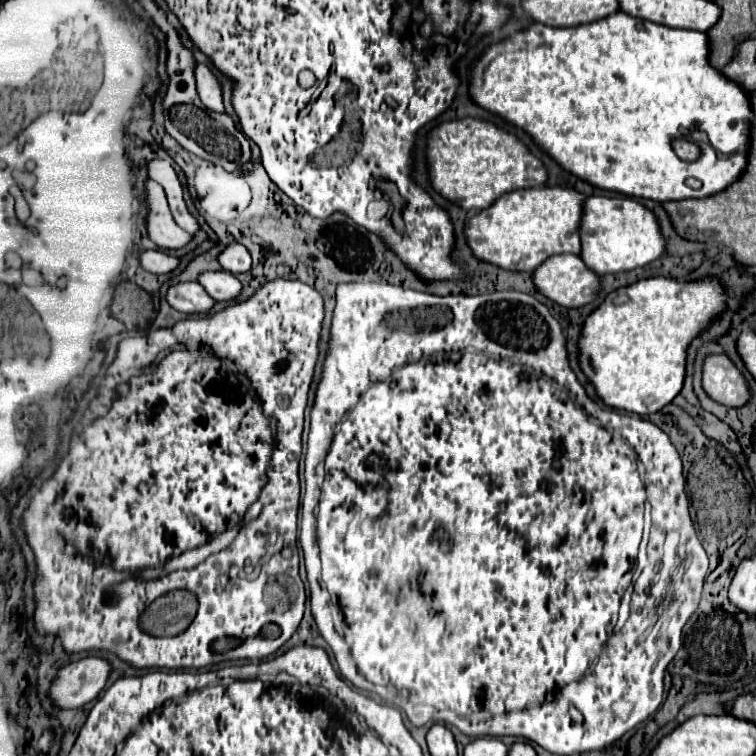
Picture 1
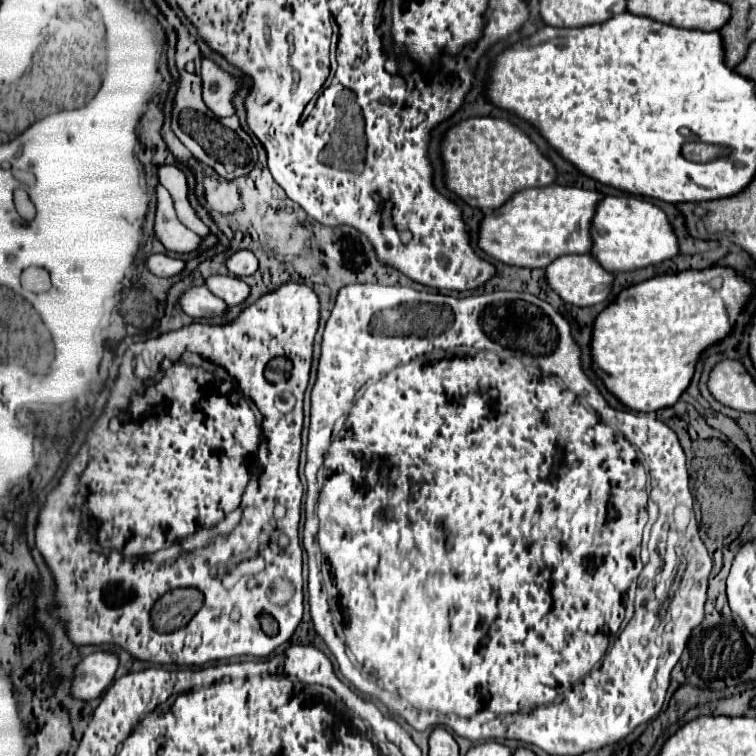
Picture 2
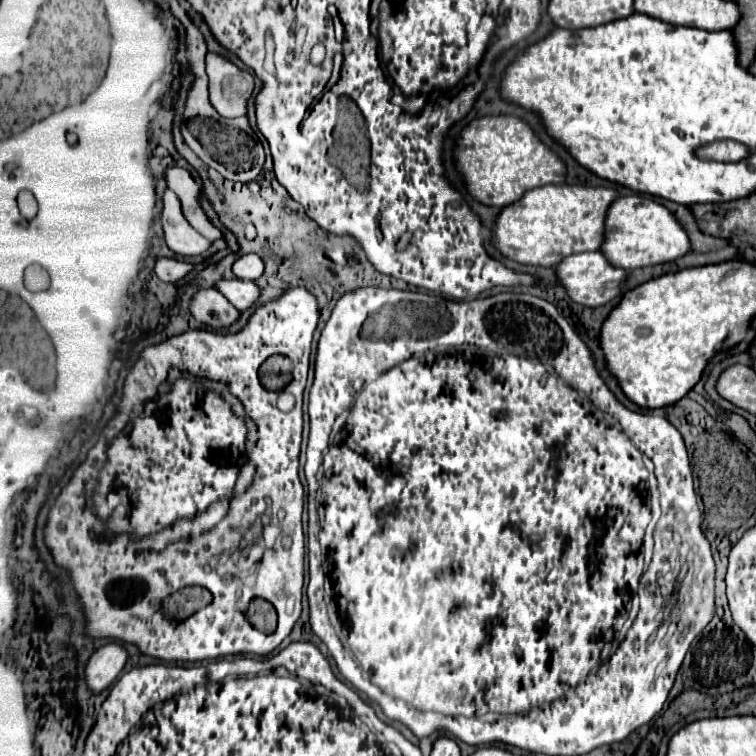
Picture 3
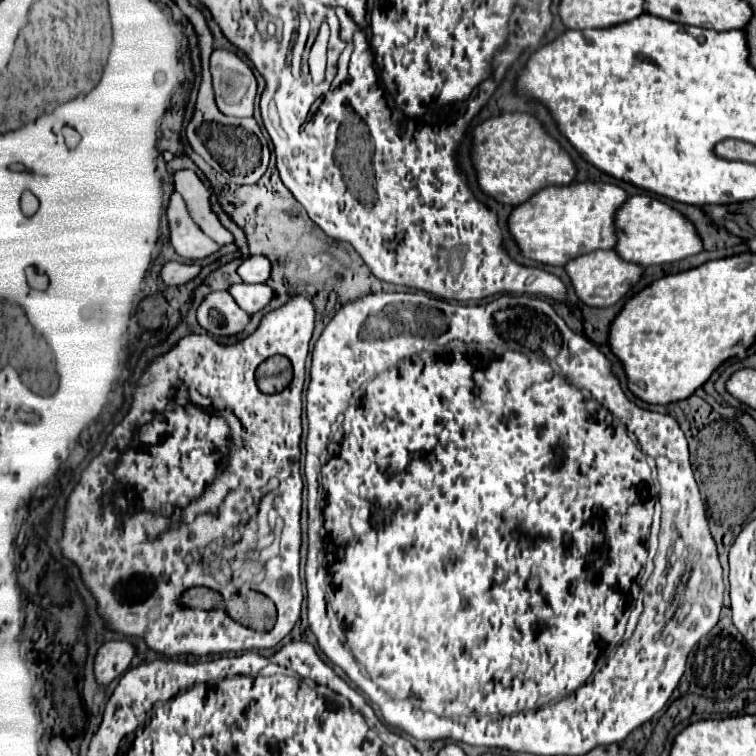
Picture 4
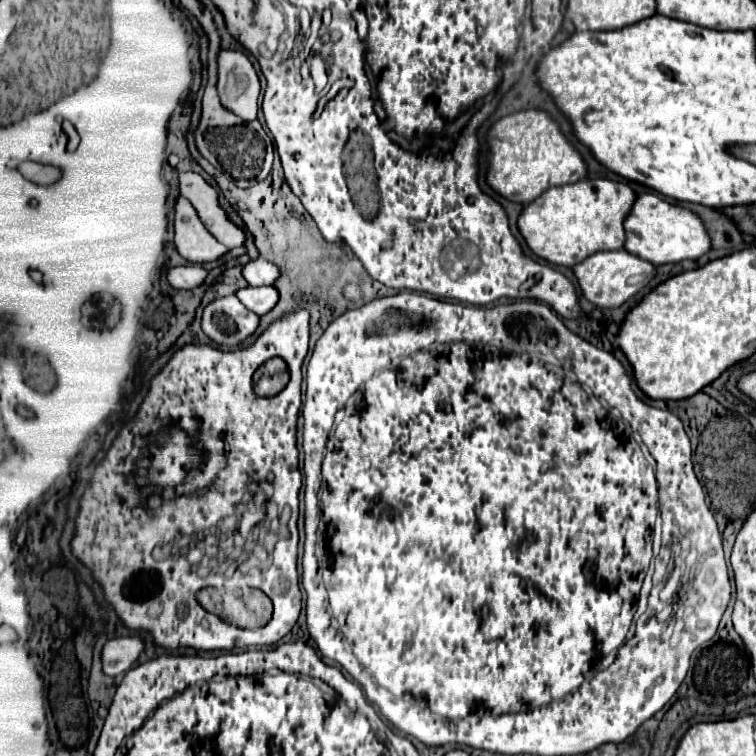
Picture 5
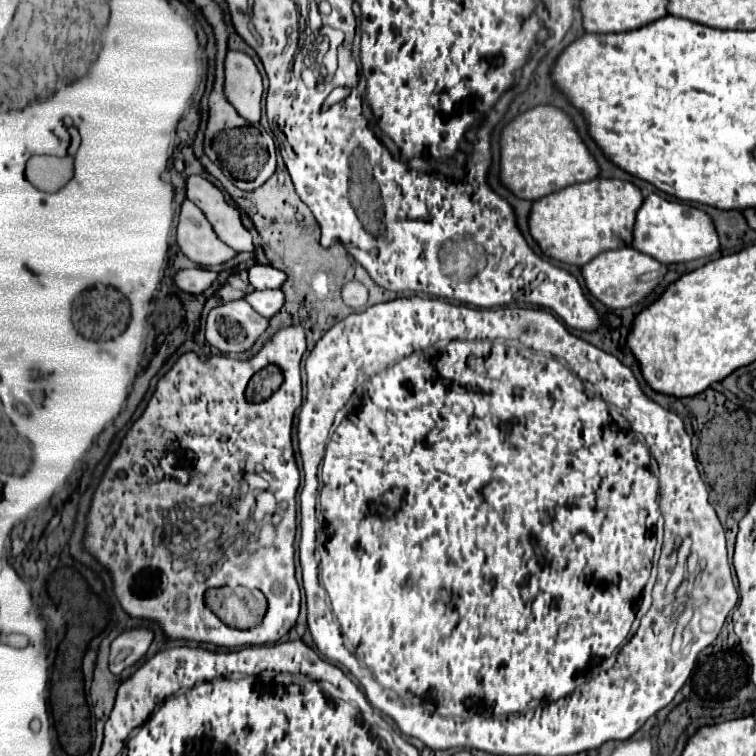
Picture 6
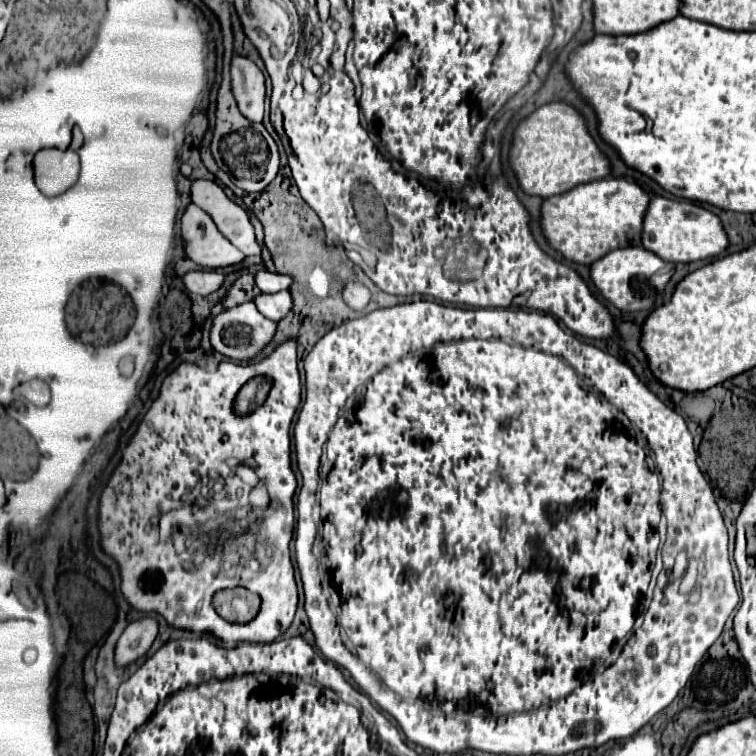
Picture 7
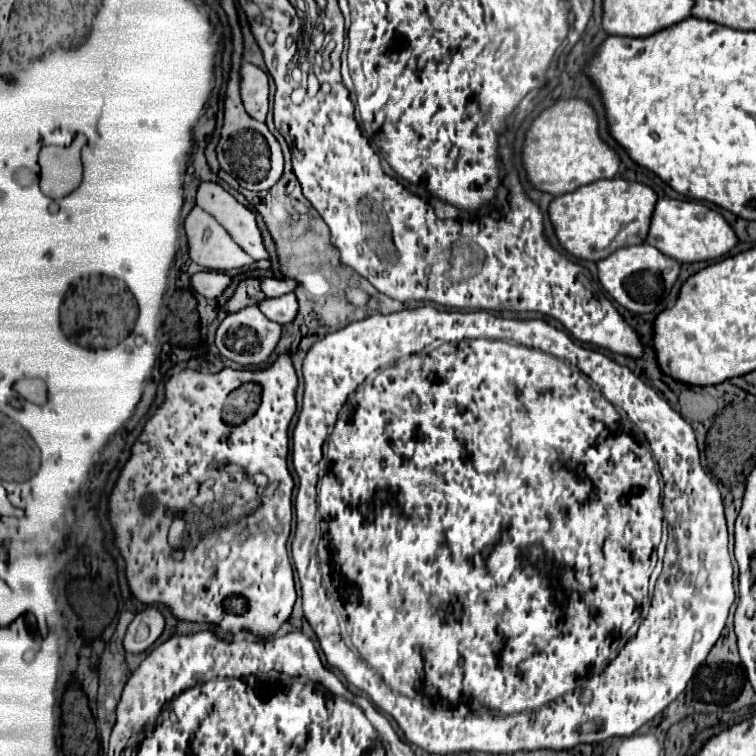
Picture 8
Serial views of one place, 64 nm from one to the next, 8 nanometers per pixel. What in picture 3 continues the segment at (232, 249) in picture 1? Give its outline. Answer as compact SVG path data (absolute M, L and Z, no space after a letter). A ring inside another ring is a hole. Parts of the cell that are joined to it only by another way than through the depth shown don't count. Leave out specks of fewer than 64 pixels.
M244 254L234 262L232 272L240 280L258 280L264 274L264 260L258 254Z

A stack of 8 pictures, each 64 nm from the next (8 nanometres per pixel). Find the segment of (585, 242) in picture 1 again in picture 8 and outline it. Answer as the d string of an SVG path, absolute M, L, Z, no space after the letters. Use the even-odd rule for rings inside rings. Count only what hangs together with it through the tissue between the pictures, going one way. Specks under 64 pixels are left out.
M660 198L656 204L656 212L652 216L650 234L646 242L678 262L702 262L716 260L728 254L738 244L738 236L720 212L708 208L702 202Z

